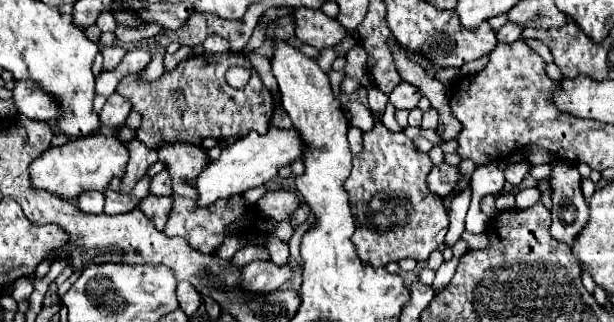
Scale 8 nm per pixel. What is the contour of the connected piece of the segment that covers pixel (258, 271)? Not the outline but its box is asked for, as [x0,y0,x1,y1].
[242,262,294,292]

